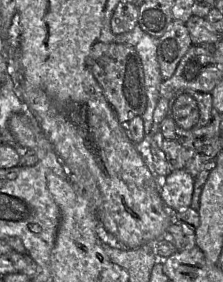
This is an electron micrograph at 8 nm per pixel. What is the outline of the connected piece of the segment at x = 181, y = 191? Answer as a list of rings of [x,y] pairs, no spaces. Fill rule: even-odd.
[[[185,169],[172,170],[165,178],[160,178],[160,196],[165,206],[172,213],[190,207],[194,184],[195,178]]]

